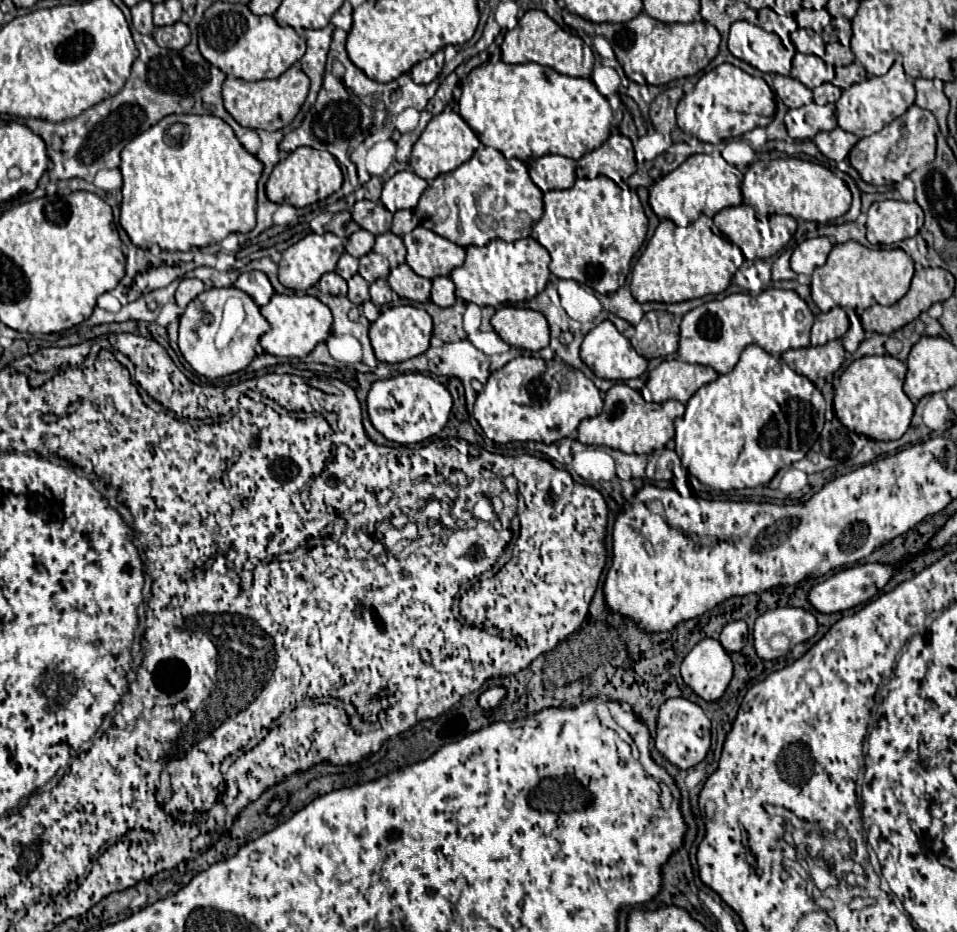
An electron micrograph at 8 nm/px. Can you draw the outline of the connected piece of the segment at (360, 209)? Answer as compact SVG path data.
M370 200L356 202L352 208L352 218L360 228L372 232L374 236L388 232L392 226L392 212Z

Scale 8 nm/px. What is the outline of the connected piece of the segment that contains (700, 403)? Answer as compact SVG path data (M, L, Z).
M748 346L736 368L730 370L728 374L722 374L718 376L714 382L702 386L686 404L686 414L675 420L675 452L680 457L683 467L688 471L690 475L696 476L702 484L710 486L712 490L740 490L740 488L754 488L758 484L768 484L776 472L782 468L782 466L790 466L792 462L796 460L802 460L806 456L806 452L812 448L812 444L818 440L820 432L822 432L822 426L824 426L824 398L820 394L820 390L812 383L806 376L800 376L796 374L794 370L788 368L788 364L780 358L772 358L768 352L764 352L760 346Z

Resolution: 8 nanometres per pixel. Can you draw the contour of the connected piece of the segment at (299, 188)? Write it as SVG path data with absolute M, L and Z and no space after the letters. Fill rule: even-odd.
M302 146L286 156L286 160L278 162L266 182L266 194L276 204L292 204L296 208L310 206L318 200L328 198L342 186L342 170L336 158L330 152L322 152L316 148Z

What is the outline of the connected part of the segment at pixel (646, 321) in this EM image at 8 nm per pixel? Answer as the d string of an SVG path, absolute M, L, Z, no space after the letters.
M652 310L636 324L636 334L630 338L636 352L644 358L664 358L678 350L678 328L670 312Z

